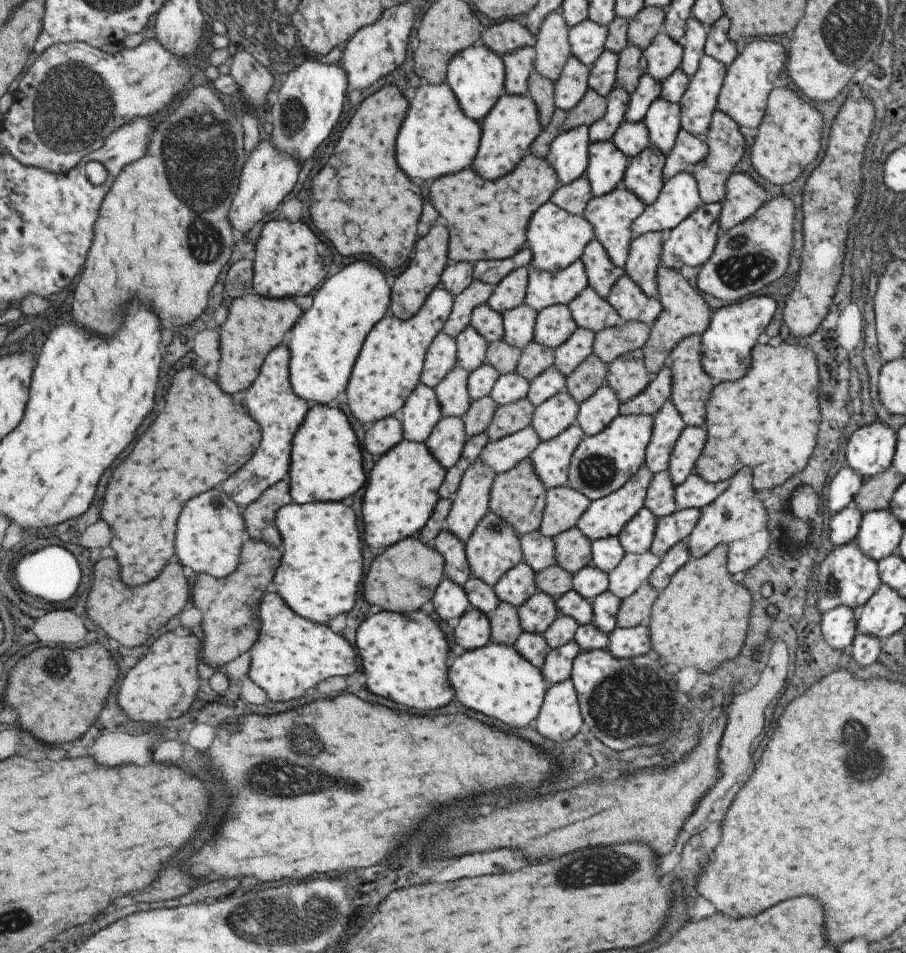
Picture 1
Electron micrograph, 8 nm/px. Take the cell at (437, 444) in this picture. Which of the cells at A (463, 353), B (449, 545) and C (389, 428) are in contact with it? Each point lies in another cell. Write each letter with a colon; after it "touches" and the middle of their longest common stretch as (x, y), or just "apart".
A: apart
B: apart
C: apart

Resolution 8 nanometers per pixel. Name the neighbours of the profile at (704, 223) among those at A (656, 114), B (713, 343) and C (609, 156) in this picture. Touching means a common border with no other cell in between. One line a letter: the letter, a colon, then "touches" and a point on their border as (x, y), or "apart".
A: apart
B: apart
C: apart

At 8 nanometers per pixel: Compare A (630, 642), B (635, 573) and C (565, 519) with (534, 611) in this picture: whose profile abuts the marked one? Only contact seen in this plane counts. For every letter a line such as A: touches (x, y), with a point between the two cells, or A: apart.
A: apart
B: apart
C: apart

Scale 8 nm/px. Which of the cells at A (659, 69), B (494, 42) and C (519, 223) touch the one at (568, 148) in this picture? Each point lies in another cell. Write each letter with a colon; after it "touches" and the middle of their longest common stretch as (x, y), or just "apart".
A: apart
B: apart
C: touches (552, 169)

